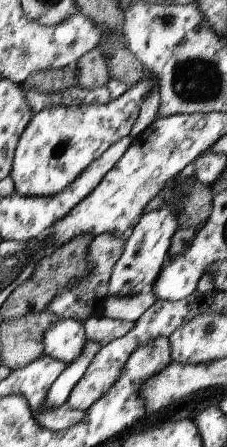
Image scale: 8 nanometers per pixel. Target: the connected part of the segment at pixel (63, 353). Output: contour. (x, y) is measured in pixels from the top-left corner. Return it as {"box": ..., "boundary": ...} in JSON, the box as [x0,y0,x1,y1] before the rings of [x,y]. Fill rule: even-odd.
{"box":[44,320,87,366],"boundary":[[[58,320],[44,334],[44,353],[68,366],[80,358],[87,342],[86,326],[81,321]]]}

